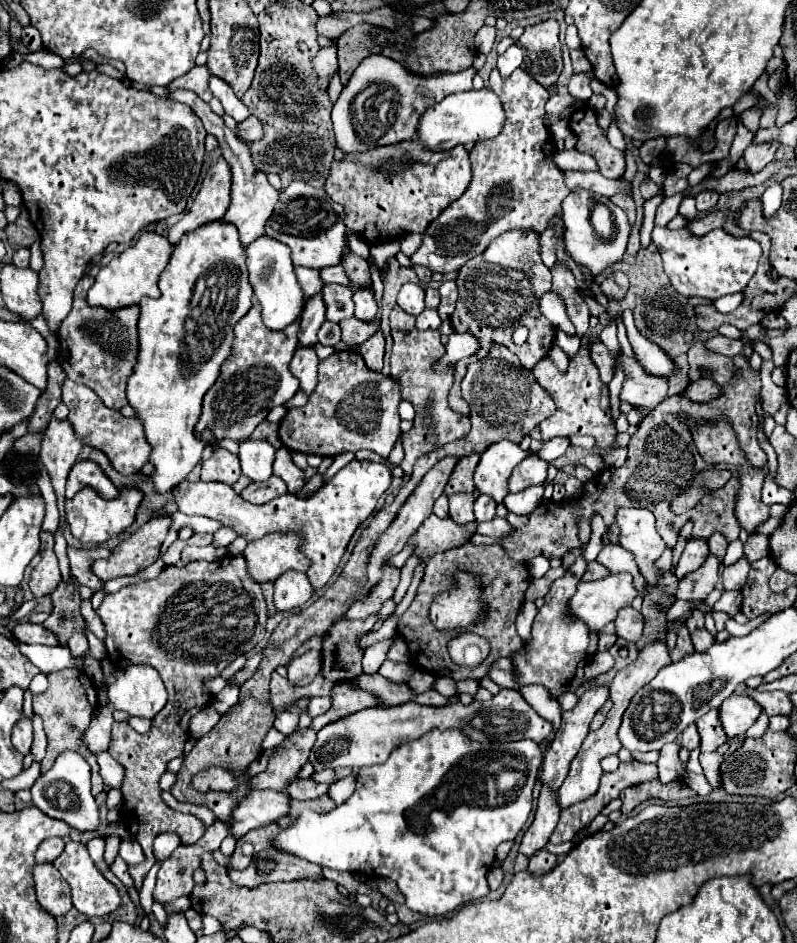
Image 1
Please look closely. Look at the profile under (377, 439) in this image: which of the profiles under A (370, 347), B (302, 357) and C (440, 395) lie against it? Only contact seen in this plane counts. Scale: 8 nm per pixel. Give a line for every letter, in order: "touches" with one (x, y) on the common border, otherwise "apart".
A: touches (365, 364)
B: touches (317, 379)
C: touches (397, 386)

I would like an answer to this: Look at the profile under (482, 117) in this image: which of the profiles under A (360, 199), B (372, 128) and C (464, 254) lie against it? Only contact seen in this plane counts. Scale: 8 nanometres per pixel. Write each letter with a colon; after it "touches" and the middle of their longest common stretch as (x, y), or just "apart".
A: touches (436, 150)
B: touches (437, 103)
C: touches (504, 113)

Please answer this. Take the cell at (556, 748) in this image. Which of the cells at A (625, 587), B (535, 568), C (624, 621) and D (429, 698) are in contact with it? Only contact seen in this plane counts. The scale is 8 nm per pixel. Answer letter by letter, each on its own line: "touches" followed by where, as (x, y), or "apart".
A: apart
B: apart
C: apart
D: apart

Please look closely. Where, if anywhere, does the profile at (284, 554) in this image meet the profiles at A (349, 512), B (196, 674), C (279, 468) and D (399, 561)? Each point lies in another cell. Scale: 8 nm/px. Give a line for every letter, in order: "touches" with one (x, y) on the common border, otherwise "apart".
A: touches (287, 533)
B: touches (247, 571)
C: apart
D: apart

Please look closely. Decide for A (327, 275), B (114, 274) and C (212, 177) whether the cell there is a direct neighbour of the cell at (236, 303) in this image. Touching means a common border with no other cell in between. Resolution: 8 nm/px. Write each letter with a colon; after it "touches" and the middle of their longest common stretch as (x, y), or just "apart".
A: apart
B: touches (157, 280)
C: touches (197, 229)

